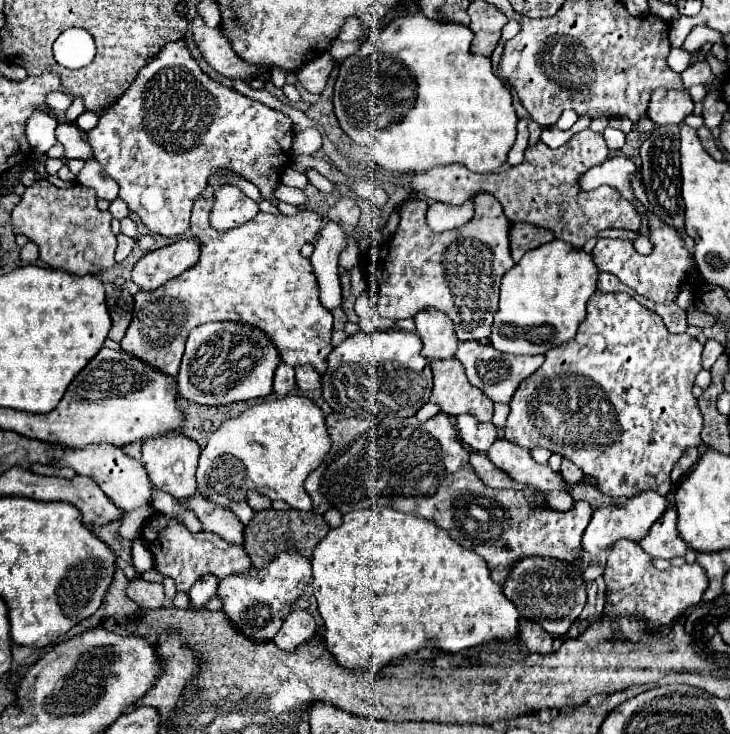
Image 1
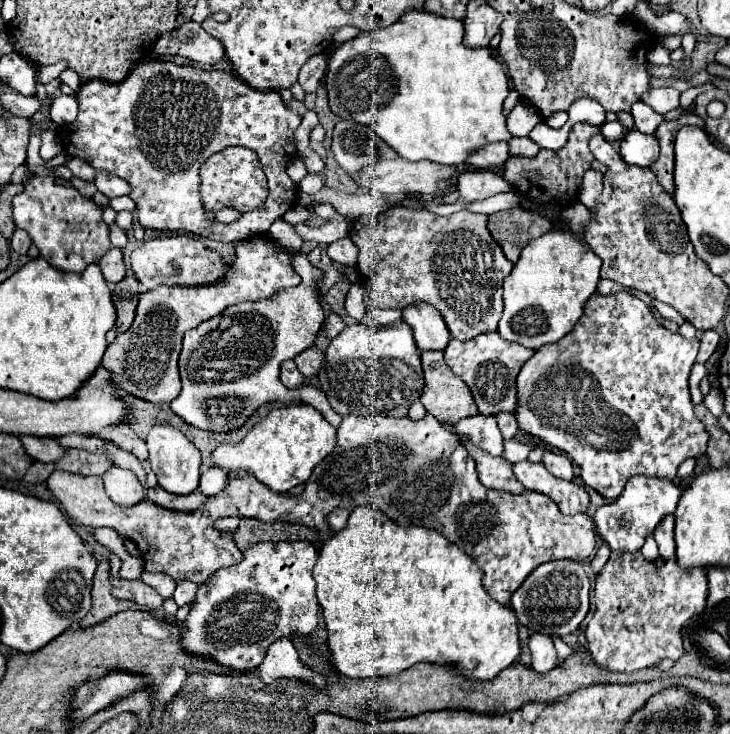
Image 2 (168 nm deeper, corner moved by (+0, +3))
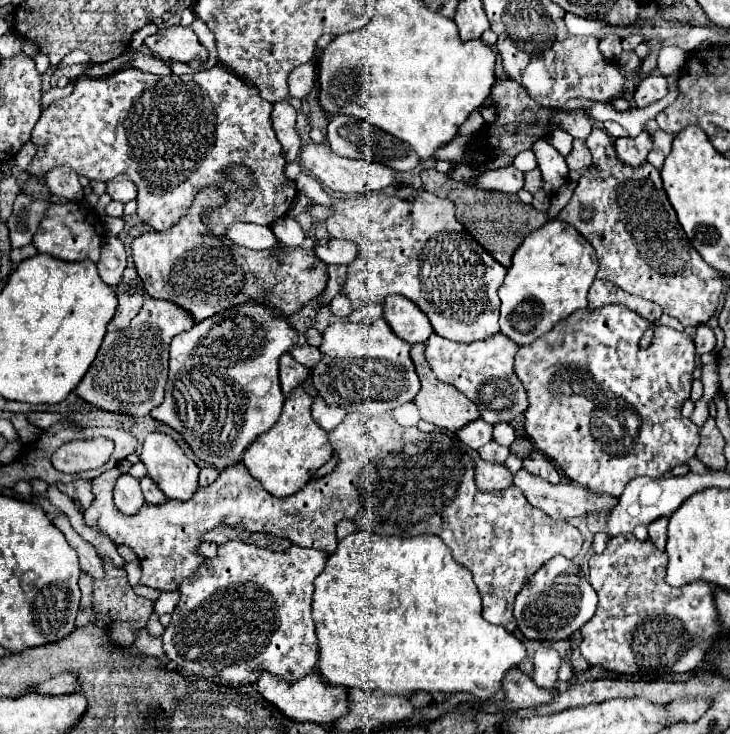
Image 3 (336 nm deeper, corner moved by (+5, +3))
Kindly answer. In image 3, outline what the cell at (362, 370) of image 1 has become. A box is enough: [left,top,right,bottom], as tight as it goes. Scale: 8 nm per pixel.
[313,319,419,415]

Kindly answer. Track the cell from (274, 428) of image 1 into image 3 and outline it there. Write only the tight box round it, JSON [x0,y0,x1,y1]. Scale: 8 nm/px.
[243,389,331,497]

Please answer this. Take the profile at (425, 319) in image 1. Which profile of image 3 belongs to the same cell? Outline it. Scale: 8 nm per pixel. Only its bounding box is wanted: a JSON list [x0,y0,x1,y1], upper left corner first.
[383,297,433,343]

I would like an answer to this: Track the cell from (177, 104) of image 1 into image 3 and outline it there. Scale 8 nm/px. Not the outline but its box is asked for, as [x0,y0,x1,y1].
[29,65,297,237]

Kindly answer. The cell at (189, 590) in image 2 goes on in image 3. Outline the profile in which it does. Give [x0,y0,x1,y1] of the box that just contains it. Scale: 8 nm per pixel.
[155,591,179,613]

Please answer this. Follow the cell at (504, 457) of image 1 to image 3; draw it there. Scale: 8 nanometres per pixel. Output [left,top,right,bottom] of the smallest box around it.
[513,469,617,521]

